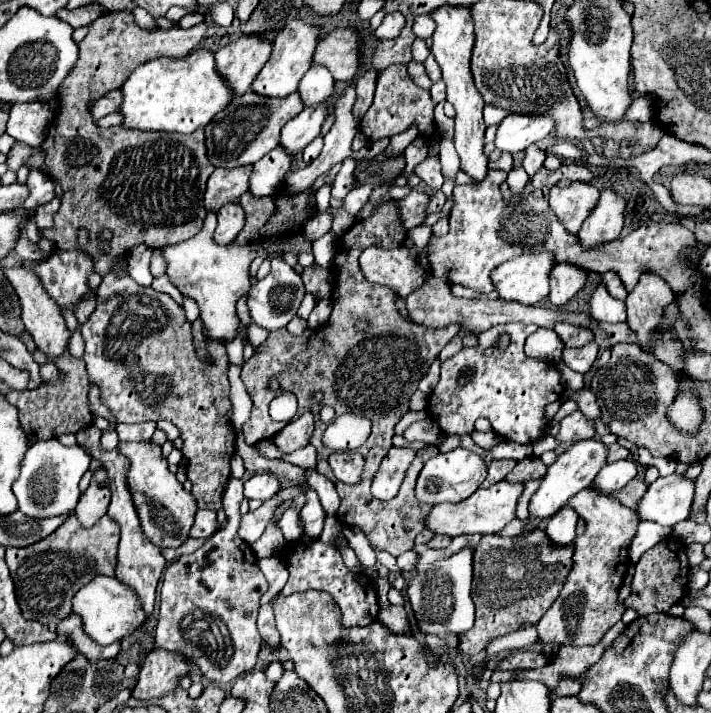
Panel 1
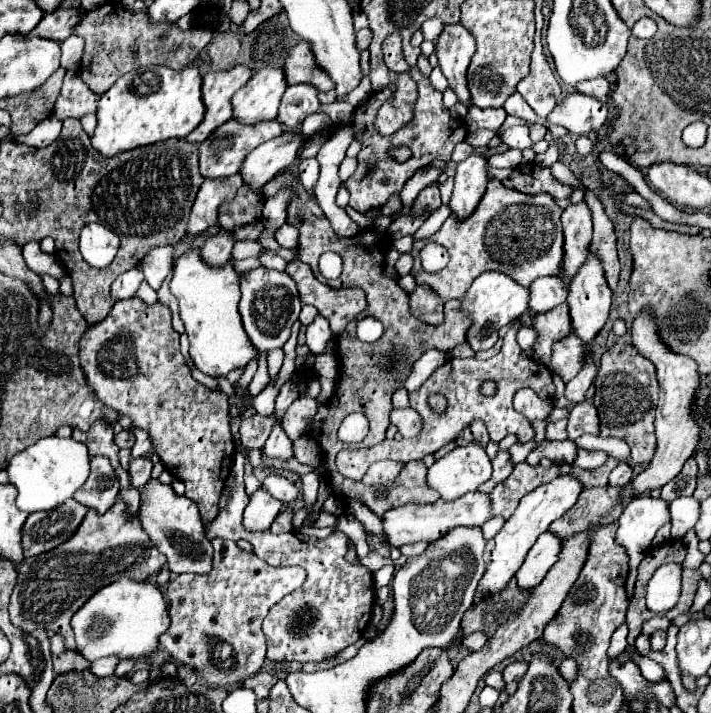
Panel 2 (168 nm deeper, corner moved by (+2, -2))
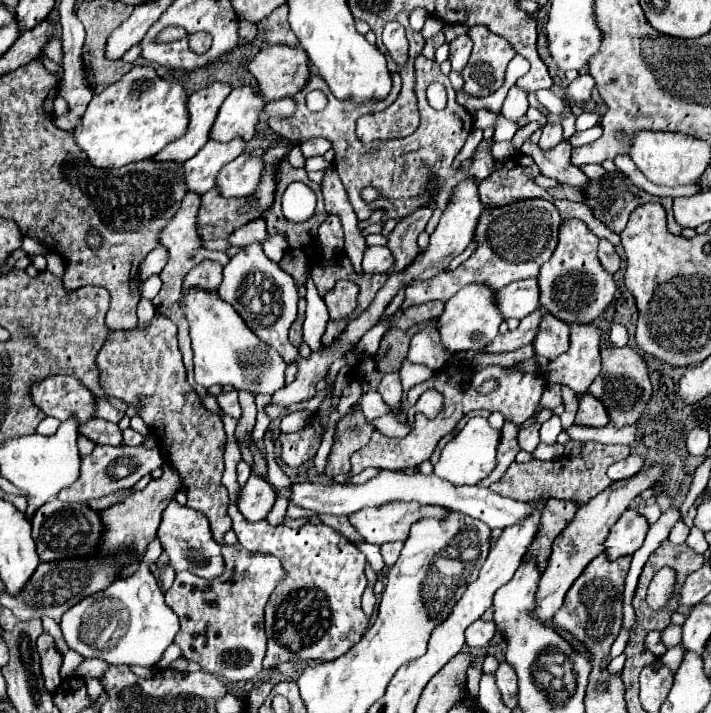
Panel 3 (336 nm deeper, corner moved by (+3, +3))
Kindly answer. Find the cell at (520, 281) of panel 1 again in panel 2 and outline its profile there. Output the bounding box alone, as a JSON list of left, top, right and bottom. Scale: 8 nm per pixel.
[463,271,529,351]

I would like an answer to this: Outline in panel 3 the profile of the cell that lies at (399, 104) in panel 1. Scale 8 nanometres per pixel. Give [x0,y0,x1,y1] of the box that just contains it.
[268,56,496,222]

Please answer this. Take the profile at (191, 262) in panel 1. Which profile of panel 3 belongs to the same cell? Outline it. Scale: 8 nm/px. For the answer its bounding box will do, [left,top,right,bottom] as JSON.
[180,290,286,394]

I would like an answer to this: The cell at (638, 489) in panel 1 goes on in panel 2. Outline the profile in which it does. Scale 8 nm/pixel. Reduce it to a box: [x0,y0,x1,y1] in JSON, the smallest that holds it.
[551,487,623,539]

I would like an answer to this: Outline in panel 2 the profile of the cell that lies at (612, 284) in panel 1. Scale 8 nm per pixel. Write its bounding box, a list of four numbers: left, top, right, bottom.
[585,191,619,291]

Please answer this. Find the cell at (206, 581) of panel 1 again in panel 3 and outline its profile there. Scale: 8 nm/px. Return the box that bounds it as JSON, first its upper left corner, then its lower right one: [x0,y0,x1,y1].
[164,544,284,682]

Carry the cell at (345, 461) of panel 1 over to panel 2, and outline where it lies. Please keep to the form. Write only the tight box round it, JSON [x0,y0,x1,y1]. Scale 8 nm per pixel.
[335,319,555,481]

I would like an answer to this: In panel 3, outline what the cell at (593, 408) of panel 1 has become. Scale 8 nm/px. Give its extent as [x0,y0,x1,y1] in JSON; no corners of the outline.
[544,324,600,394]

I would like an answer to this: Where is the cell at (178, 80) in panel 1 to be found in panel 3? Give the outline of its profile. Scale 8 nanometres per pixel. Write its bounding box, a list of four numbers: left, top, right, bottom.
[76,66,188,168]

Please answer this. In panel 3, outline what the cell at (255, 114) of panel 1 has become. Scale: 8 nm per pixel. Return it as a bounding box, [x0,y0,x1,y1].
[184,138,246,196]

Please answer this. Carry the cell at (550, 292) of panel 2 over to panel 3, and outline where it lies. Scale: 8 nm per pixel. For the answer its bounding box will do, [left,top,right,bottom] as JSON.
[496,278,538,318]

